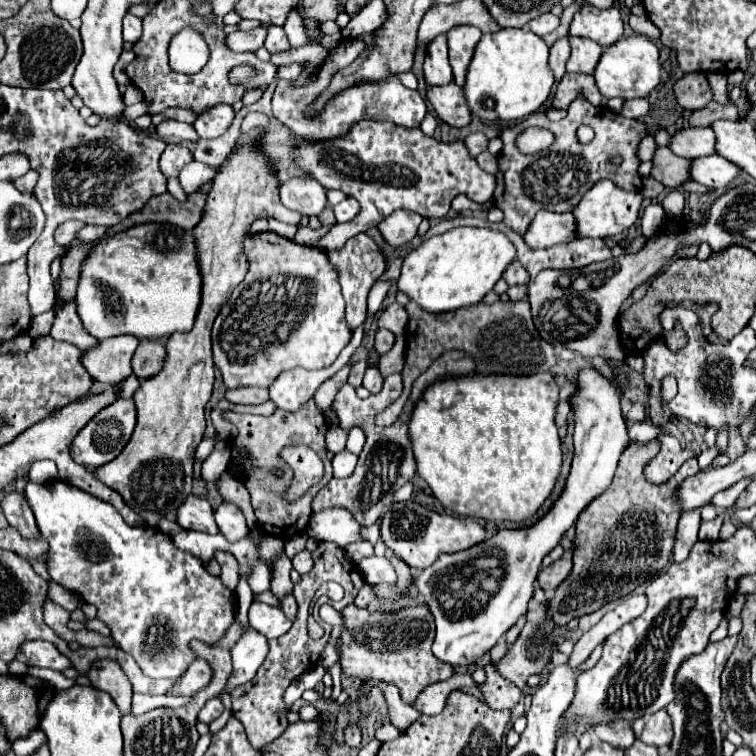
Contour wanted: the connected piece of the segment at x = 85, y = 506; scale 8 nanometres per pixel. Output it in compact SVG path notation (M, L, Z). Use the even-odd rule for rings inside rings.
M29 481L25 495L35 513L37 527L49 543L47 571L51 579L71 593L77 593L85 603L97 607L97 619L111 629L113 641L137 661L147 677L179 681L197 659L189 647L191 639L215 645L225 637L235 619L235 593L227 589L219 577L207 573L199 557L177 549L169 535L155 527L129 527L113 505L65 481L47 485Z

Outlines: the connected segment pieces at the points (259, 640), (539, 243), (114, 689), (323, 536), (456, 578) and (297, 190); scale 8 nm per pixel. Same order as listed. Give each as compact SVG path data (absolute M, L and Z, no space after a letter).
M251 627L237 641L237 645L231 649L233 673L227 679L227 685L219 695L219 697L223 697L223 703L225 703L223 713L231 715L231 693L233 693L233 689L239 687L239 685L245 685L247 681L251 681L255 677L255 673L261 667L267 651L269 651L267 639L261 633L257 633L255 629L251 629Z
M545 209L535 215L527 233L523 235L523 241L535 249L551 247L555 243L565 243L573 239L575 239L573 215L571 213L551 213Z
M105 659L105 661L99 661L99 665L91 665L91 669L87 671L87 677L89 677L91 685L95 685L101 691L107 691L113 697L121 715L129 713L131 695L133 695L131 683L129 683L127 675L123 673L123 669L119 669L117 661Z
M325 509L311 517L307 533L319 541L335 541L341 547L363 541L361 525L347 509Z
M615 365L611 377L605 377L597 367L579 371L577 389L569 397L575 425L571 471L559 499L535 525L509 531L501 529L481 545L473 545L459 553L443 553L439 561L419 571L419 575L413 573L411 587L415 587L417 595L435 617L437 637L433 655L437 659L455 667L475 663L527 613L527 603L533 597L533 585L543 557L561 541L567 529L573 527L581 511L611 485L617 461L629 445L621 409L621 395L627 385L629 377L619 365Z
M295 177L281 185L281 203L301 215L319 215L325 205L325 189L311 177Z

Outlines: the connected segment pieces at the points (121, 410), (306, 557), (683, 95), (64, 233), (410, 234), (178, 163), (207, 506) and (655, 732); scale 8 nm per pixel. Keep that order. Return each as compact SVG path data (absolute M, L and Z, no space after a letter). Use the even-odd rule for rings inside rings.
M117 399L115 403L107 405L105 409L101 409L91 421L89 425L85 425L79 435L75 435L73 443L71 443L71 457L83 465L85 469L95 469L107 461L113 461L123 447L127 445L133 429L137 423L137 409L135 409L135 401L133 399Z
M303 549L301 553L297 553L295 557L293 557L293 567L303 575L303 573L307 573L311 567L313 567L313 559L311 559L311 553L307 551L307 549Z
M687 73L673 85L673 95L683 109L695 111L705 107L711 97L711 87L705 73Z
M65 221L65 223L55 231L55 243L59 243L59 245L69 245L69 243L77 237L77 233L79 233L81 227L85 227L83 221Z
M399 209L399 211L391 213L391 217L387 217L383 223L379 223L379 231L381 231L383 239L387 241L387 245L397 249L397 247L413 241L421 219L423 217L419 217L417 213Z
M167 145L167 149L161 155L161 173L171 179L171 177L179 177L181 169L191 163L191 151L183 145Z
M189 495L183 505L177 509L177 523L185 529L193 531L205 531L209 535L215 535L219 529L213 519L213 507L203 495Z
M661 709L659 713L651 715L645 723L645 729L639 737L643 743L655 745L655 747L663 747L669 745L673 739L673 727L671 727L671 719L667 715L665 709Z

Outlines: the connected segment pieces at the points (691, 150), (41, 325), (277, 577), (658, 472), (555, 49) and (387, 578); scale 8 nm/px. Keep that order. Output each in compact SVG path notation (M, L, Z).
M687 127L677 131L667 147L679 157L695 159L713 155L713 145L715 145L715 135L711 127Z
M53 309L45 311L43 315L33 317L33 321L31 321L31 327L29 327L27 335L29 335L33 341L35 341L35 337L45 337L45 335L49 335L53 321L55 321L55 311L53 311Z
M283 553L283 555L275 561L275 565L273 565L273 579L271 579L271 591L273 591L273 595L275 595L279 601L281 601L283 595L291 593L291 589L293 589L289 571L291 571L291 561L289 561L289 557Z
M659 435L657 437L661 451L657 455L657 465L647 466L645 468L645 477L651 483L665 483L689 457L693 457L695 453L689 449L681 449L679 441L671 435Z
M563 37L549 51L549 69L555 77L555 81L561 81L561 77L565 73L565 61L569 57L569 49L571 49L569 41L567 41L567 37Z
M375 555L367 557L357 565L357 569L365 577L365 581L375 583L375 585L379 585L379 583L395 585L395 581L397 581L397 573L395 573L391 561L387 561L387 557L375 557Z

